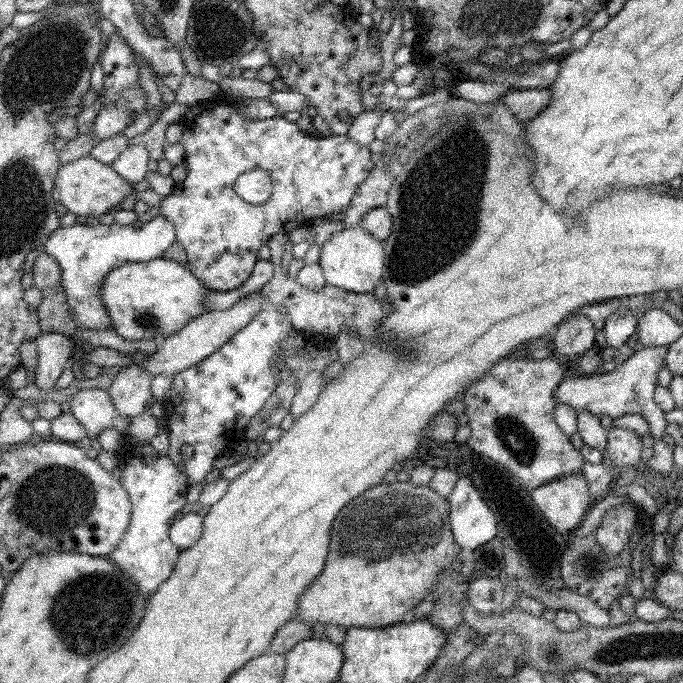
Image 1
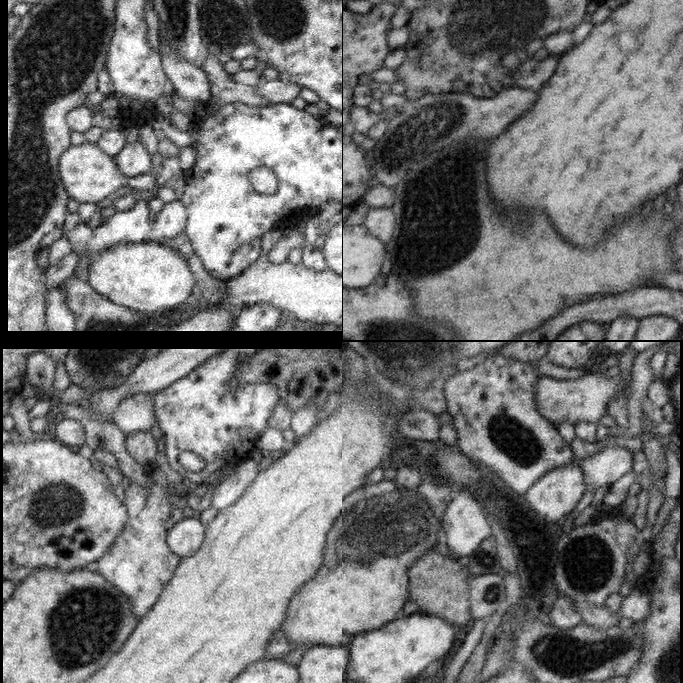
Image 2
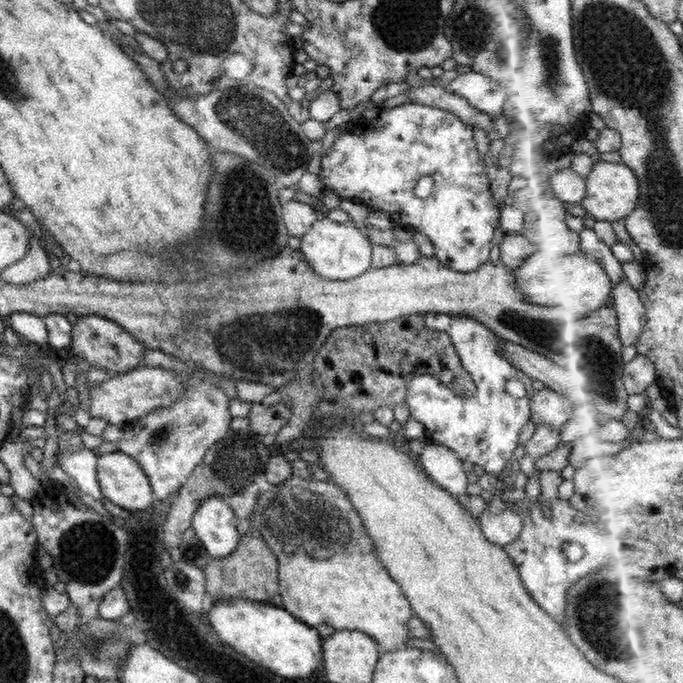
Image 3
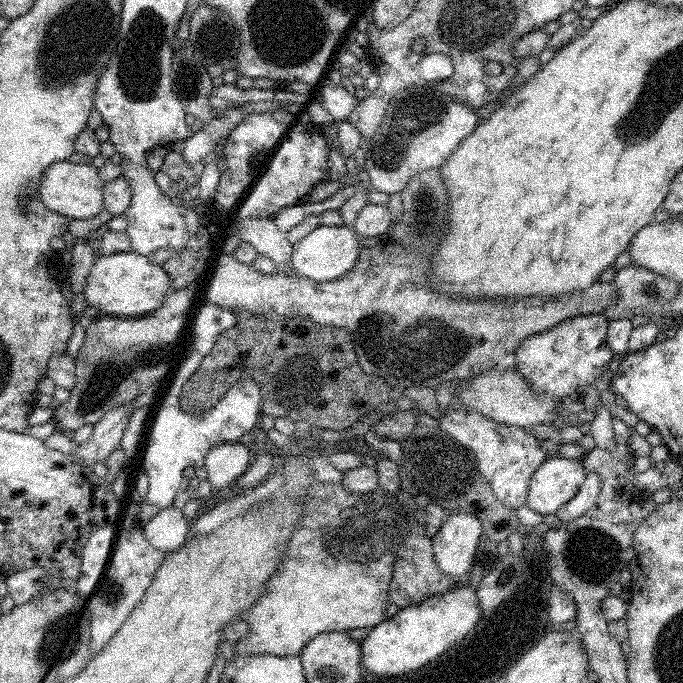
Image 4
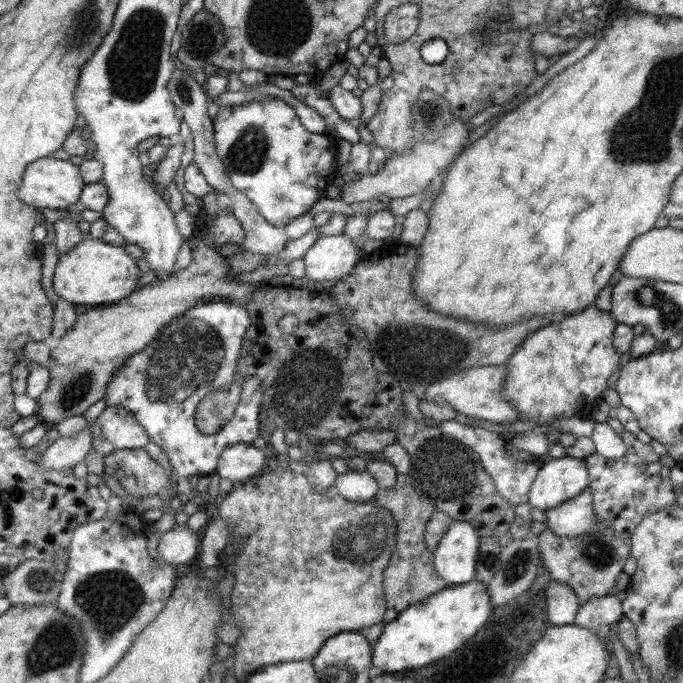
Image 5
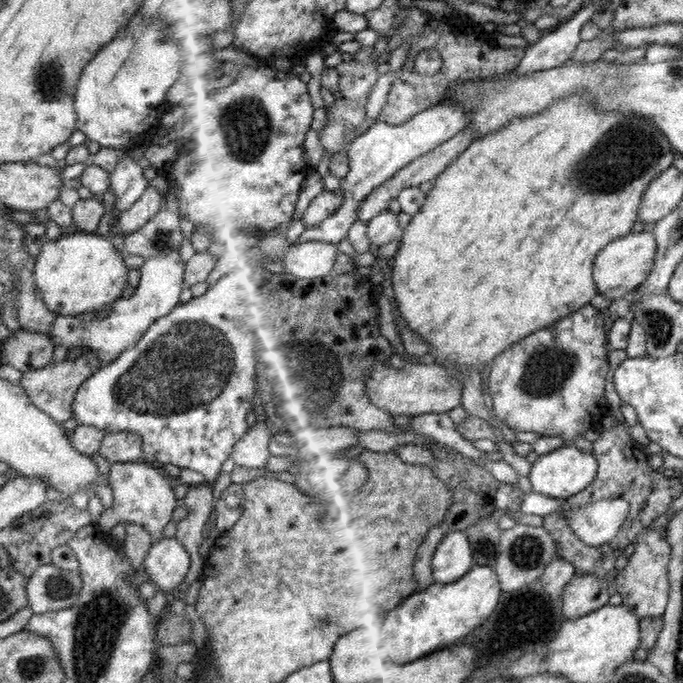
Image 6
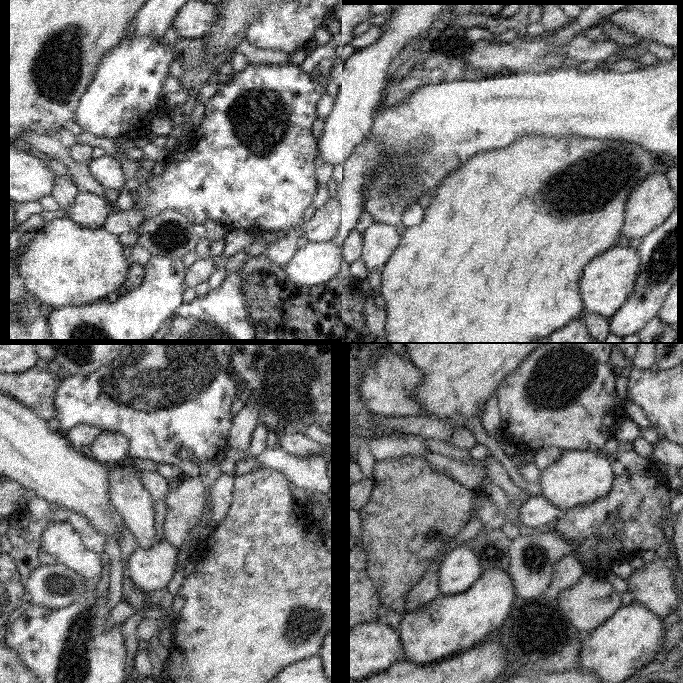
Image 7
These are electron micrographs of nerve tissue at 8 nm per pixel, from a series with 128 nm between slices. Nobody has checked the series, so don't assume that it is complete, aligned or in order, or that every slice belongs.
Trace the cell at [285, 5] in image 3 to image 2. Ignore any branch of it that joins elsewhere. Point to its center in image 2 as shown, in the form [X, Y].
[457, 45]

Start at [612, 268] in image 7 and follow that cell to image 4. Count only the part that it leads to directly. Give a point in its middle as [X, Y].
[676, 250]

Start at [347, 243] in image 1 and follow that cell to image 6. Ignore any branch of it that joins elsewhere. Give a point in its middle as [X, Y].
[310, 260]

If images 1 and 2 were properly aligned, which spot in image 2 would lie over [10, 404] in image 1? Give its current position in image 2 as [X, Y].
[12, 411]

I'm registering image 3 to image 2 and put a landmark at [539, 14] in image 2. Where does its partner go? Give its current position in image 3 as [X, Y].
[143, 8]

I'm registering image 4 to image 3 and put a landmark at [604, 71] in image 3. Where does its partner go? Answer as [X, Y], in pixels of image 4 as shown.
[85, 66]

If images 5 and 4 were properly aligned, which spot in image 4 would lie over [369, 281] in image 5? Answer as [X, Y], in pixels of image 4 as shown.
[359, 276]

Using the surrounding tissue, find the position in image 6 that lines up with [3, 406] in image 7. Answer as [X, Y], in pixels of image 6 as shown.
[16, 408]

